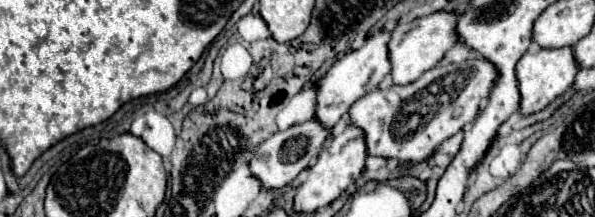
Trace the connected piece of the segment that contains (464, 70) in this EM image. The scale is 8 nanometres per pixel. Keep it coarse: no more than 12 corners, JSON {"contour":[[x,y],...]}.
{"contour":[[437,65],[351,105],[367,155],[415,165],[475,119],[495,67]]}

